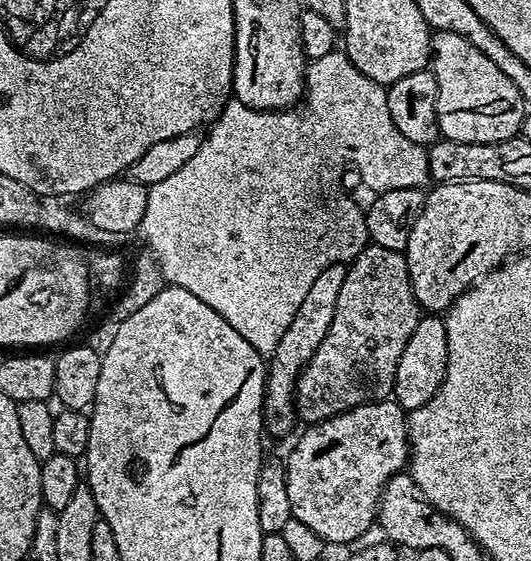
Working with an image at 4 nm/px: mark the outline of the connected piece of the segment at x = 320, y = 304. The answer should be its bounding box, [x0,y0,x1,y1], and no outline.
[263,262,347,437]

